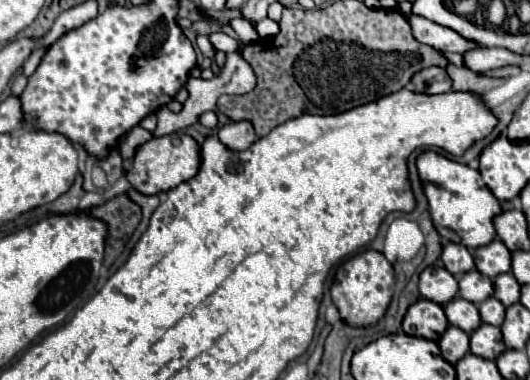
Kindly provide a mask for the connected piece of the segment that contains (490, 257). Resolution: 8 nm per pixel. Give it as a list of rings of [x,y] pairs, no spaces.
[[[492,240],[486,246],[474,250],[474,264],[476,268],[486,274],[488,278],[496,278],[502,272],[510,272],[510,252],[502,246],[502,240]]]

